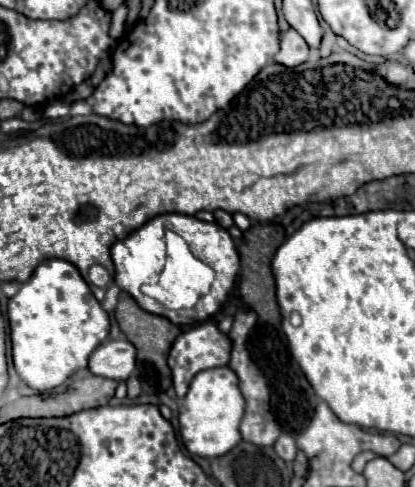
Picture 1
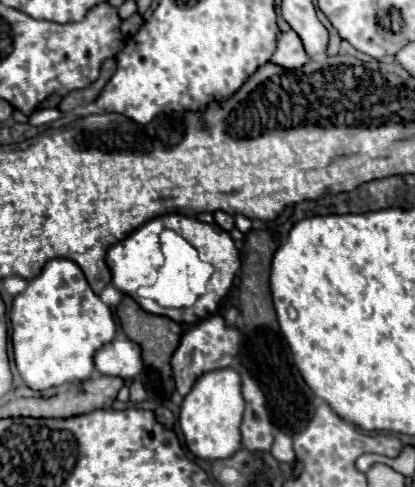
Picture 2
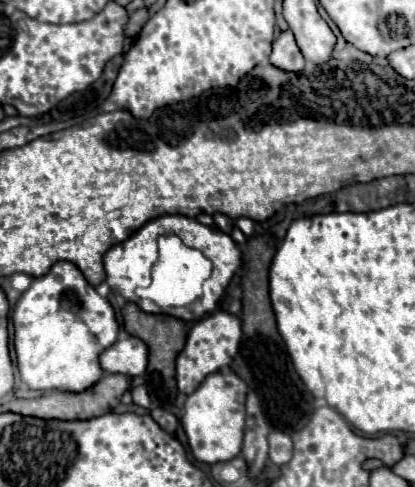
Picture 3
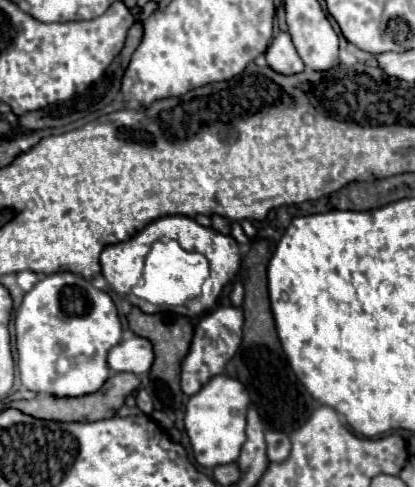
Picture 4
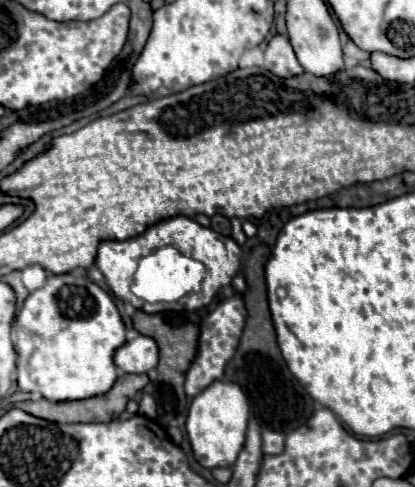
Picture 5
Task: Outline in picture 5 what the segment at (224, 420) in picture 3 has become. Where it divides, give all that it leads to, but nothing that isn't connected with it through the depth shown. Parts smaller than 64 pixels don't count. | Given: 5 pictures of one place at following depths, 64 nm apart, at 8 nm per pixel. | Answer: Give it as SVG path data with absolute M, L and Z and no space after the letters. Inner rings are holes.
M216 380L204 392L200 392L192 404L186 418L186 430L192 444L194 458L204 468L232 466L244 446L246 440L246 424L248 424L250 408L244 390L238 384Z

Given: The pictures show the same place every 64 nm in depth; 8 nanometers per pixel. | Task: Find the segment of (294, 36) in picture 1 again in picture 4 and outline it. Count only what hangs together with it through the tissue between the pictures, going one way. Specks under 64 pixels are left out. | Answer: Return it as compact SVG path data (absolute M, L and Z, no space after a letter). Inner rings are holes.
M280 32L266 50L266 62L272 70L280 74L298 74L304 70L304 62L300 60L292 38L288 32Z

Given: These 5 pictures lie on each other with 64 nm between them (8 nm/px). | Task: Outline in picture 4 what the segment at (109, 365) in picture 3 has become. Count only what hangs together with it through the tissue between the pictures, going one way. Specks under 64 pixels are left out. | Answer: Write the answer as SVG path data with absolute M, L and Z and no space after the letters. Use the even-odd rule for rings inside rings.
M140 336L122 340L108 352L108 366L114 372L144 374L150 370L152 360L154 360L152 344Z

